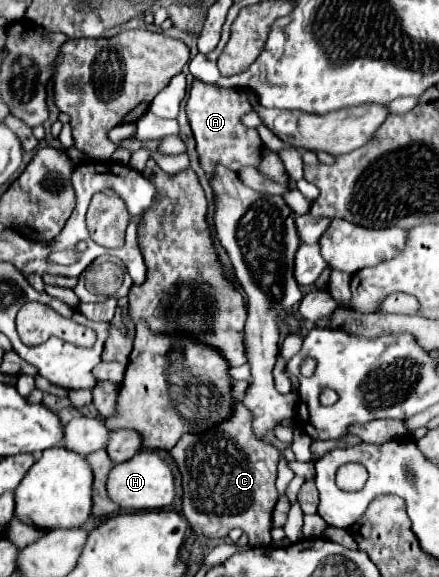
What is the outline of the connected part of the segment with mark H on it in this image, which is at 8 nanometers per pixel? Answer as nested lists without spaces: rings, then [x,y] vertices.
[[[144,451],[112,467],[112,473],[108,475],[108,495],[116,505],[128,511],[162,509],[174,501],[174,477],[170,467],[156,453]]]

